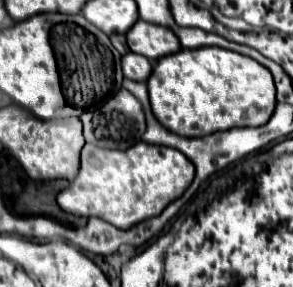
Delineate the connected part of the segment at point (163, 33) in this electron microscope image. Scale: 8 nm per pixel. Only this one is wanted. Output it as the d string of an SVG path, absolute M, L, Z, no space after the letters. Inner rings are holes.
M137 20L135 26L127 32L127 44L131 52L143 54L149 60L175 54L181 48L171 28L149 24L145 20Z

